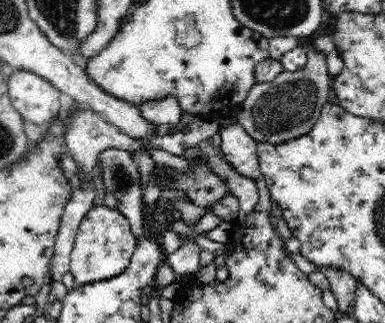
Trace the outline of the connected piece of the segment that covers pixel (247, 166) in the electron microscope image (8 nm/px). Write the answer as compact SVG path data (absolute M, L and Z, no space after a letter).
M239 122L220 126L220 150L223 159L238 173L256 181L261 176L254 140Z

